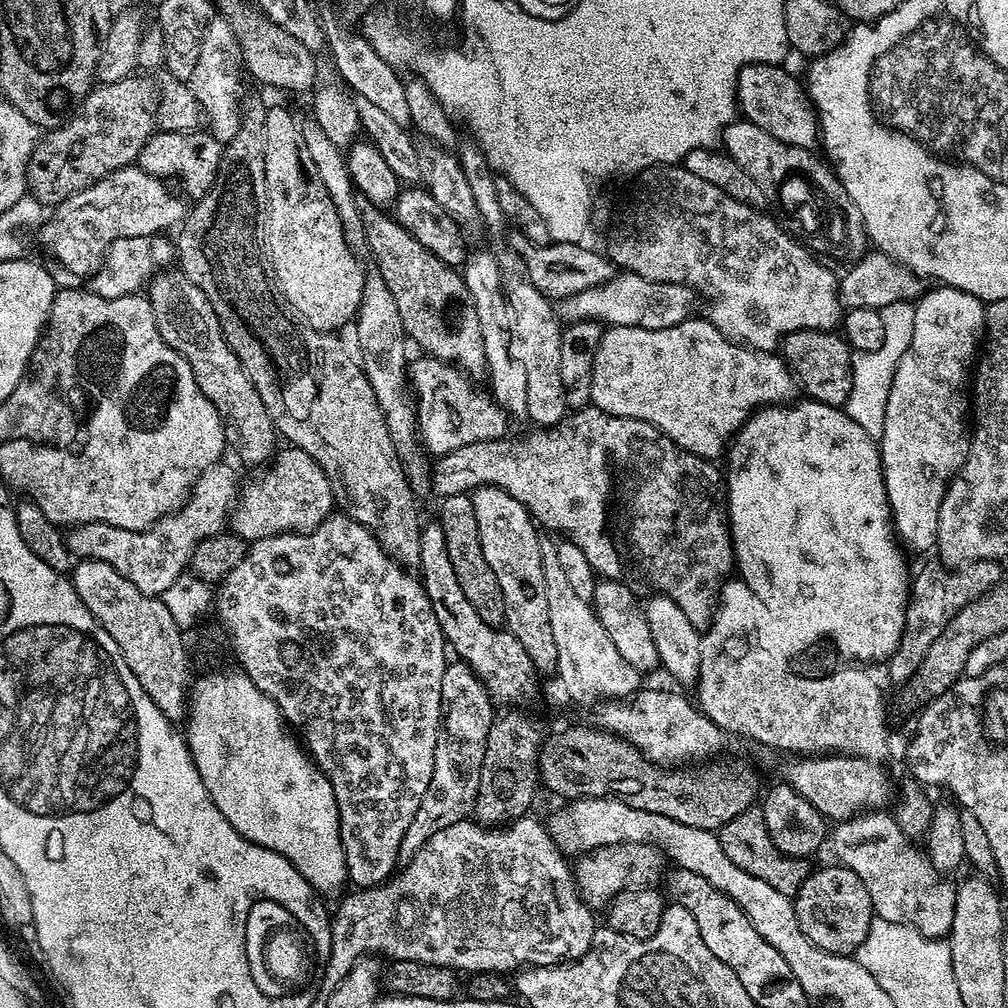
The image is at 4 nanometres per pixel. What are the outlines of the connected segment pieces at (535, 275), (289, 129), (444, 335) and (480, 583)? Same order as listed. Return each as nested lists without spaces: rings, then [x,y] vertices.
[[[512,230],[506,244],[509,249],[520,256],[528,280],[552,302],[562,301],[565,297],[578,294],[582,290],[590,290],[606,282],[614,274],[614,265],[607,255],[600,253],[599,256],[594,249],[584,248],[583,243],[551,242],[548,245],[542,245],[532,240],[525,231]]]
[[[269,107],[265,111],[266,202],[271,215],[272,259],[278,269],[275,280],[285,305],[307,327],[335,333],[340,330],[336,328],[351,325],[356,319],[366,269],[346,242],[338,210],[334,210],[314,162],[310,162],[300,130],[301,125],[286,109]]]
[[[359,195],[360,208],[358,214],[362,214],[362,230],[364,231],[364,243],[367,251],[372,251],[376,259],[375,271],[386,282],[386,290],[394,297],[394,303],[398,306],[398,314],[402,318],[405,337],[417,344],[421,353],[434,359],[444,360],[463,370],[469,377],[477,378],[485,375],[488,363],[486,362],[486,350],[482,346],[482,329],[478,322],[478,310],[474,298],[470,298],[470,290],[466,290],[466,282],[463,275],[453,265],[442,262],[418,238],[410,235],[404,227],[391,215],[388,216],[379,204],[371,204],[364,196]]]
[[[469,493],[445,496],[439,501],[440,516],[438,523],[442,526],[442,535],[446,537],[446,550],[450,554],[450,562],[454,565],[454,574],[458,574],[458,586],[462,586],[462,594],[470,598],[470,606],[478,610],[482,622],[495,628],[504,624],[504,603],[502,590],[496,585],[494,574],[486,562],[486,554],[482,554],[482,542],[478,538],[478,522],[474,522],[474,506]]]

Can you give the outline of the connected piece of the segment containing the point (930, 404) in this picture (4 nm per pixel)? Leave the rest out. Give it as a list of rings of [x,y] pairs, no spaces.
[[[936,286],[931,290],[925,291],[923,295],[915,301],[916,309],[914,310],[914,334],[910,334],[910,346],[906,346],[906,354],[902,354],[902,358],[897,363],[897,370],[894,372],[893,386],[890,388],[890,396],[886,401],[886,416],[885,426],[882,429],[882,434],[878,439],[878,447],[880,450],[880,461],[882,462],[882,478],[884,479],[884,485],[886,486],[886,498],[888,499],[888,505],[892,511],[892,527],[898,537],[899,543],[903,545],[905,549],[911,550],[913,548],[916,552],[928,552],[933,551],[936,548],[936,535],[938,534],[938,510],[942,506],[942,498],[946,494],[949,484],[952,483],[956,473],[960,471],[960,467],[966,462],[968,457],[968,447],[972,445],[972,437],[970,435],[970,381],[974,376],[974,365],[978,360],[978,349],[982,344],[982,337],[985,335],[984,330],[984,310],[986,307],[985,301],[979,300],[974,294],[966,294],[966,290],[958,290],[957,288],[950,288],[947,286]]]

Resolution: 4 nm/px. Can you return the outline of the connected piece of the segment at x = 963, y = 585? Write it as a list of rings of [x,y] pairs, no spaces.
[[[976,560],[970,565],[961,565],[950,571],[939,561],[926,563],[913,577],[910,584],[910,595],[907,610],[904,614],[904,626],[899,646],[889,656],[888,672],[891,678],[905,684],[920,668],[926,652],[935,640],[944,632],[954,616],[970,605],[982,594],[995,588],[1003,579],[1003,565],[997,560]]]

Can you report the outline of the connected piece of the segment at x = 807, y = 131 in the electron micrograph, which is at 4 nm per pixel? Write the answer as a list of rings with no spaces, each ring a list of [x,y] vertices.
[[[750,63],[739,71],[737,109],[741,117],[761,127],[784,144],[813,149],[818,142],[819,119],[807,89],[777,63]]]

